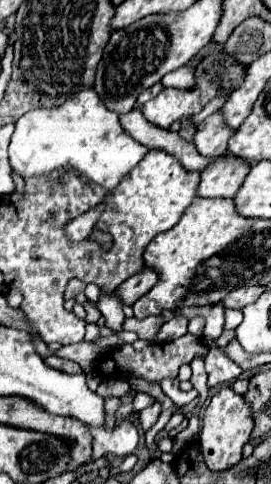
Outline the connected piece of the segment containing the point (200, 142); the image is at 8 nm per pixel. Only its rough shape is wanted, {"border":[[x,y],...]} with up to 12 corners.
{"border":[[217,111],[197,125],[193,145],[203,157],[227,153],[235,131]]}

